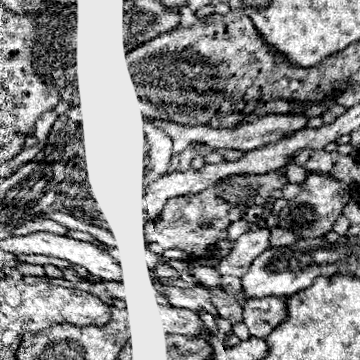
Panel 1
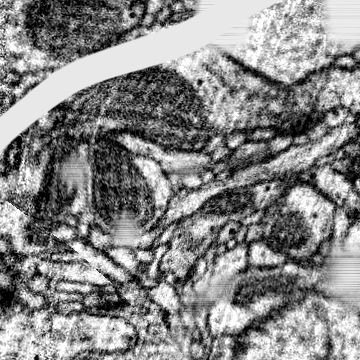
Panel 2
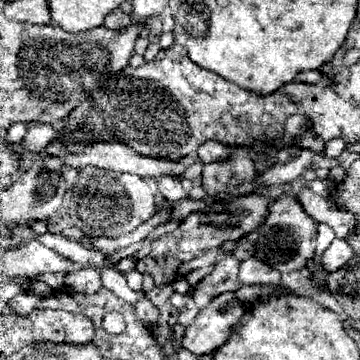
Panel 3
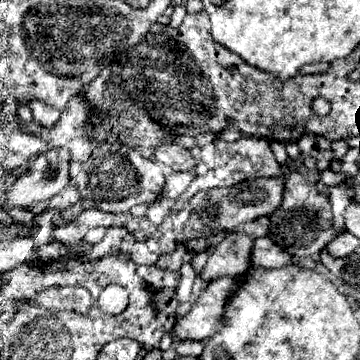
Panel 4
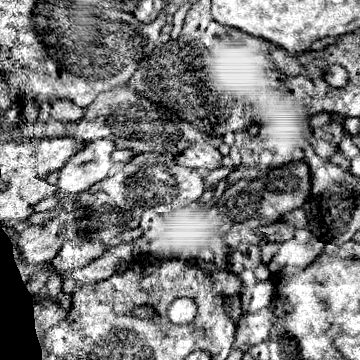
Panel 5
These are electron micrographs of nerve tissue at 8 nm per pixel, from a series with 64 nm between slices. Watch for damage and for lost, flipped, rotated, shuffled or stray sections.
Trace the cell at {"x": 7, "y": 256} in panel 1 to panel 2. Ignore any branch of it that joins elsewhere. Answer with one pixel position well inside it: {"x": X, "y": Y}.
{"x": 40, "y": 284}

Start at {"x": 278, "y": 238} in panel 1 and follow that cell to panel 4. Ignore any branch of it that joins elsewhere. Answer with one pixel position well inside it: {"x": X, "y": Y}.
{"x": 267, "y": 254}

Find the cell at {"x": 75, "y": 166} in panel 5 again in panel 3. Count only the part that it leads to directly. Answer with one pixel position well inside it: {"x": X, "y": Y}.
{"x": 38, "y": 194}

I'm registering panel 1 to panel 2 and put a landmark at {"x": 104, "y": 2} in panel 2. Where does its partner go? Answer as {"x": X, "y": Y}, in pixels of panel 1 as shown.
{"x": 141, "y": 1}

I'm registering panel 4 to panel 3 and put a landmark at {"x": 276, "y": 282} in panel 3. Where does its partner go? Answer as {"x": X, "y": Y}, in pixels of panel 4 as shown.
{"x": 283, "y": 264}

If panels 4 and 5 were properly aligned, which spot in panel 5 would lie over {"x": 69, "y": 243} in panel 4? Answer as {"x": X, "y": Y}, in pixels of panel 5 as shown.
{"x": 137, "y": 256}

